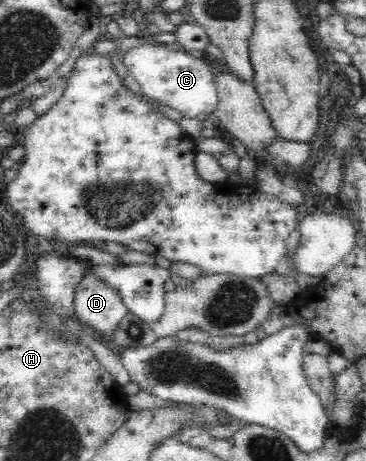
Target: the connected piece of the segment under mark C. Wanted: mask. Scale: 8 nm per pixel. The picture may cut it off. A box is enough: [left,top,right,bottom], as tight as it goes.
[121,46,218,118]

